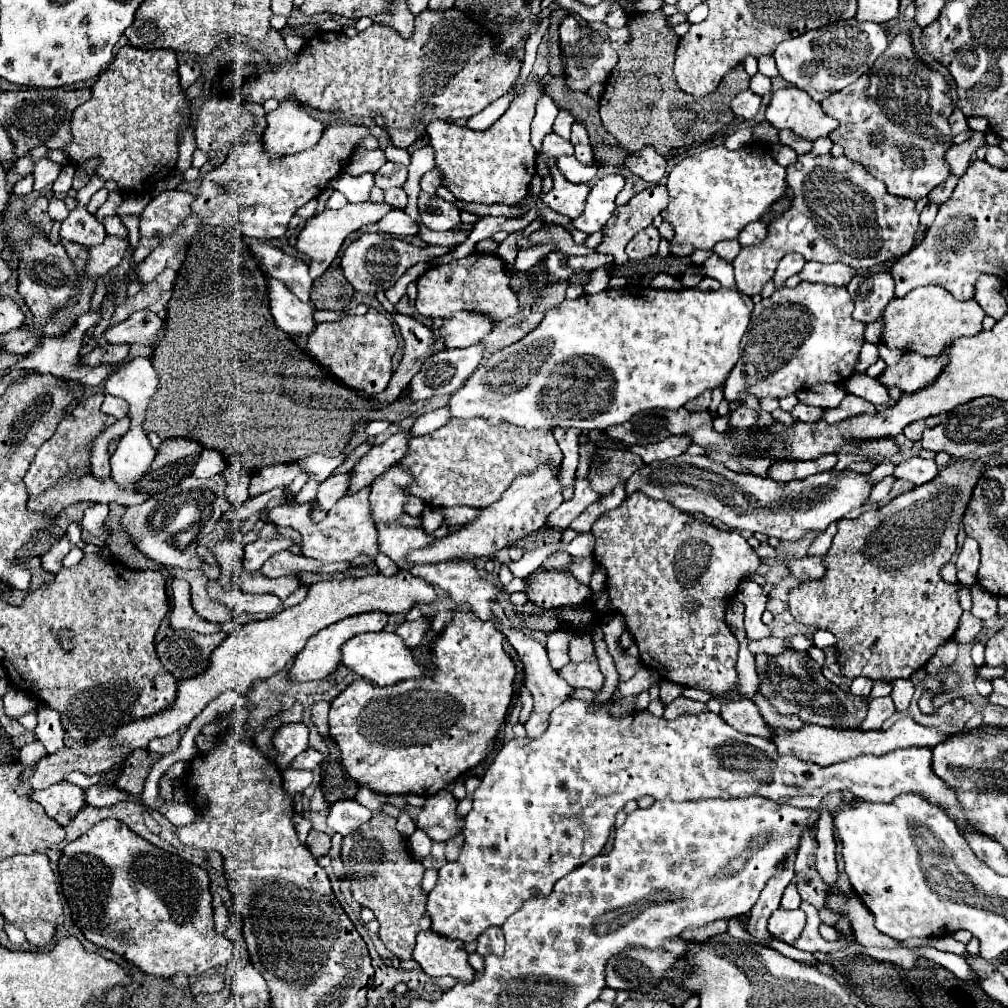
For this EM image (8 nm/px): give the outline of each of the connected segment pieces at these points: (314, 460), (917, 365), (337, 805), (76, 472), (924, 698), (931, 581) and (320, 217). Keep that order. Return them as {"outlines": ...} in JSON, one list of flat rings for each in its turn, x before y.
{"outlines":[[[343,452,335,457,322,456,322,454,312,454,302,458,298,464,302,468,302,472,306,472,310,478,314,478,316,482,324,482,340,464,347,458]],[[918,352,902,354,896,366,886,366,878,376,878,382,886,388,900,388,902,394,914,394,938,380,948,364,948,356,922,356]],[[354,798,334,802,328,812,328,828,342,836,356,832,366,820,370,820,370,810,358,804]],[[98,392,98,394,92,394,92,396,88,396,86,400,82,400,82,402,80,402,78,406,74,406,72,410,68,410,66,416,64,416,64,420,58,424,54,436,52,436,50,440,46,440,46,442,38,448,38,452,36,452,36,456,34,456,34,460,32,460,30,468,28,468,28,472,26,472,26,476,24,476,24,484,26,484,26,488,28,488,28,496,30,496,30,498,36,498,36,496,44,494,50,486,54,486,58,480,62,480,62,478,66,478,66,476,70,476,70,478,72,478,72,476,74,476,74,478,80,478,80,476,86,476,86,474,92,472,92,470,90,470,92,444,94,444,94,440,96,440,108,426,112,426,112,424,116,422,114,416,106,416,106,414,100,412,102,400,104,400,104,394]],[[924,688,922,696,920,696,920,700,918,700,918,706,920,706,920,712,922,712,922,714,938,714,938,708,936,708,934,702,932,702,932,698,934,698,936,694,938,694,938,692]],[[996,452,974,460,958,460,942,468,930,482,896,496,886,506,868,510,854,520,842,518,838,522,838,534,826,554,826,576,818,580,818,584,802,584,790,590,788,603,769,598,766,610,773,615,788,610,796,622,832,632,838,638,838,664,842,674,850,680,858,676,884,682,910,678,910,674,922,668,934,656,936,648,948,642,958,628,962,616,958,586,944,582,940,570,950,562,956,550,958,526,976,482,984,470,994,466,1006,466]],[[362,202,362,204,346,204,346,206,340,208,340,210,328,210,328,208,326,208,324,212,316,214,316,216,302,228,302,232,298,234,298,242,296,242,296,250,298,250,300,254,304,254,304,256,310,258,310,276,312,276,312,278,318,278,318,276,322,276,322,274,326,272,326,268,328,268,328,266,332,264,332,260,336,258,336,254,338,254,338,250,340,250,344,238,346,238,350,232,362,228,364,224,376,224,376,222,382,220,390,210,392,210,392,208,390,208,386,202,382,202,382,204]]]}

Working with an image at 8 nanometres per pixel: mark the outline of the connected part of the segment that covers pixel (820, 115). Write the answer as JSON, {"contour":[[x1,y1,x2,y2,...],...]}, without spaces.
{"contour":[[788,86,776,90,766,108,766,122,778,130,788,128,806,140,828,136,838,122,822,112,822,106,800,88]]}

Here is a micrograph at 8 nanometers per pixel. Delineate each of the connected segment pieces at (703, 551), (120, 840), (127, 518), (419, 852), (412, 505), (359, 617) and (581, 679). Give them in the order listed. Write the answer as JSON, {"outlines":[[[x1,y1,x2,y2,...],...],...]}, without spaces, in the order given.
{"outlines":[[[632,494,618,508,604,512,592,526,596,536,594,560,606,568,606,592,610,614,620,614,636,640,640,660,646,668,660,672,680,686,698,688,720,698,738,686,736,660,738,642,724,622,728,598,734,594,746,572,758,568,758,556,738,532,724,532,708,522,678,512,668,502,654,502,648,496]],[[102,820,78,840,66,844,58,870,72,920,82,930,84,938,100,948,116,952,142,972,164,978,172,978,178,972,192,976,222,966,232,958,232,942,214,932,212,896,208,890,206,870,182,860,176,854,168,854,152,846,148,840,142,840,138,834,130,832,130,828,126,828,120,820]],[[216,474,206,480,198,480,190,476,182,480,178,486,168,488,166,492,152,494,148,500,144,500,138,506,126,508,124,516,120,518,120,526,128,534,130,542,146,558,170,568,188,568,188,570,198,568,208,578,218,578,220,568,204,562,198,556,196,546,204,536,208,536,216,528,216,522,222,518,226,510,228,510,226,480,222,476]],[[416,830,410,838,408,838,408,844,412,848,412,856,416,860,422,860,430,854,430,846,432,846,432,840,422,832,422,830]],[[410,496,410,498,406,500,406,504,404,504,404,512,410,514,410,516,422,516,422,512,424,512,424,502,418,500,416,496]],[[366,612,366,614,356,614,354,618,344,618,324,630,320,630,318,634,314,634,304,650,296,656,294,666,290,670,290,680,292,682,308,682,308,680,316,680,316,678,326,678,328,674,332,674,336,670,336,666,340,664,340,646,344,644,344,640,350,640,352,636,364,634,364,632,380,632,388,622,388,614,384,612]],[[580,662,580,664,566,664,558,670,558,674,574,688,588,688,598,692,604,684,604,674,596,662]]]}

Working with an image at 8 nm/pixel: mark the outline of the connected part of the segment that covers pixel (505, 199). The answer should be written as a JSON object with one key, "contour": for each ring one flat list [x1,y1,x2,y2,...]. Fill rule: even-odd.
{"contour":[[540,82,528,84,524,94,512,100,504,116,484,132,454,126,448,122,428,124,426,132,436,152,436,166,446,176,448,190,456,200,483,205,516,206,526,198,528,184,536,174,536,150,530,144,530,122,534,118,534,104,540,98,540,86,542,86],[484,180,496,180,496,182,484,182]]}

